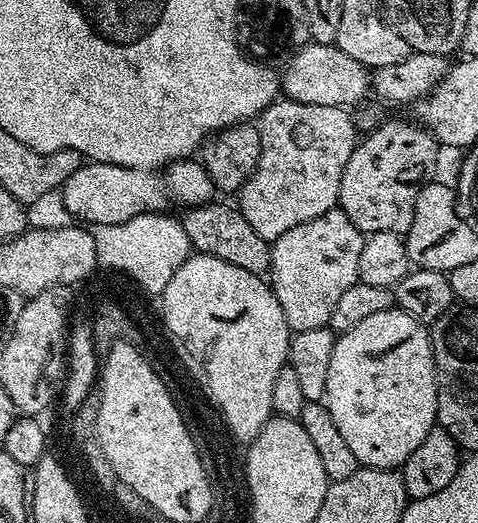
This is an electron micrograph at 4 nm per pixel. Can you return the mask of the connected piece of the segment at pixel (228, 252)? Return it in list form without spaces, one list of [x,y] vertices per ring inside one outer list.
[[[212,201],[200,207],[188,207],[182,212],[181,222],[185,233],[189,233],[192,248],[200,255],[221,257],[221,261],[229,261],[229,265],[237,265],[237,269],[245,269],[260,277],[271,270],[271,243],[261,238],[245,221],[238,206]]]

